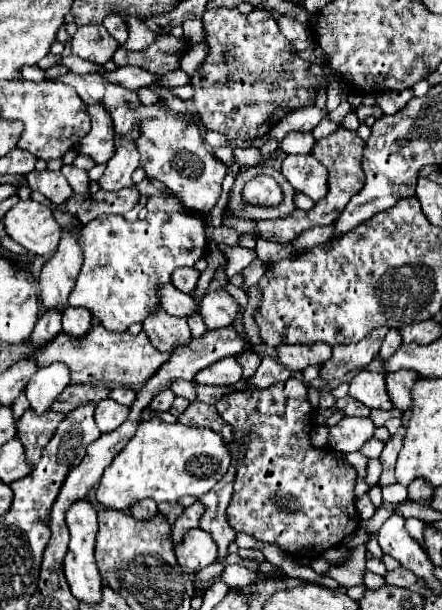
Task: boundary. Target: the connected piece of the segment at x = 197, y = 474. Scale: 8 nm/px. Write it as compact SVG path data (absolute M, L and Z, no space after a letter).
M153 417L139 423L137 435L105 469L97 487L97 501L107 509L123 511L129 509L133 501L147 497L157 503L173 503L183 495L201 497L227 473L229 463L229 449L217 433L209 429L185 427L181 423L165 423L159 417Z

